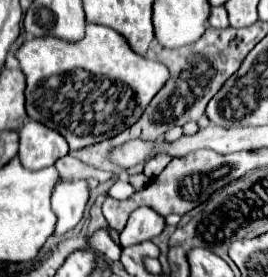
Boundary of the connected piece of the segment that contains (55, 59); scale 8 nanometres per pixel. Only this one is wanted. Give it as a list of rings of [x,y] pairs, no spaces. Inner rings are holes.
[[[86,25],[86,35],[80,41],[64,41],[58,37],[34,37],[22,43],[16,51],[22,73],[26,75],[26,113],[32,121],[38,121],[54,131],[58,131],[70,145],[72,151],[100,143],[108,137],[118,135],[122,129],[134,125],[138,115],[144,113],[152,97],[162,89],[168,79],[168,69],[150,61],[130,49],[126,39],[104,25]]]

